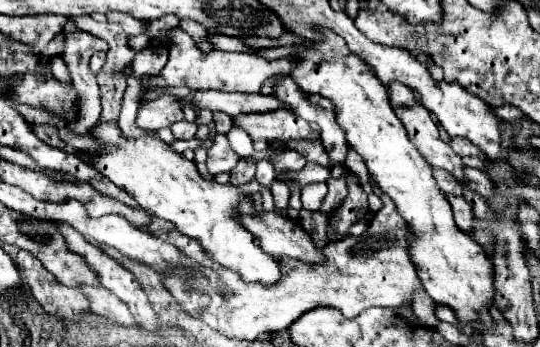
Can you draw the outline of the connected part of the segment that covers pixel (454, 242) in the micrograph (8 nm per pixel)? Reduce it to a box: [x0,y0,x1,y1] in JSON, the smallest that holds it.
[291,30,497,330]

